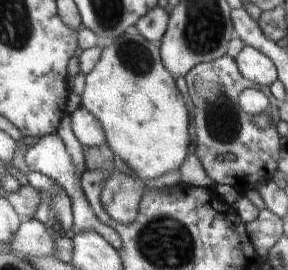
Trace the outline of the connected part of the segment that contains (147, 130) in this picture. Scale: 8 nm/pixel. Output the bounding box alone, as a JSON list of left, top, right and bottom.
[81,27,189,185]

